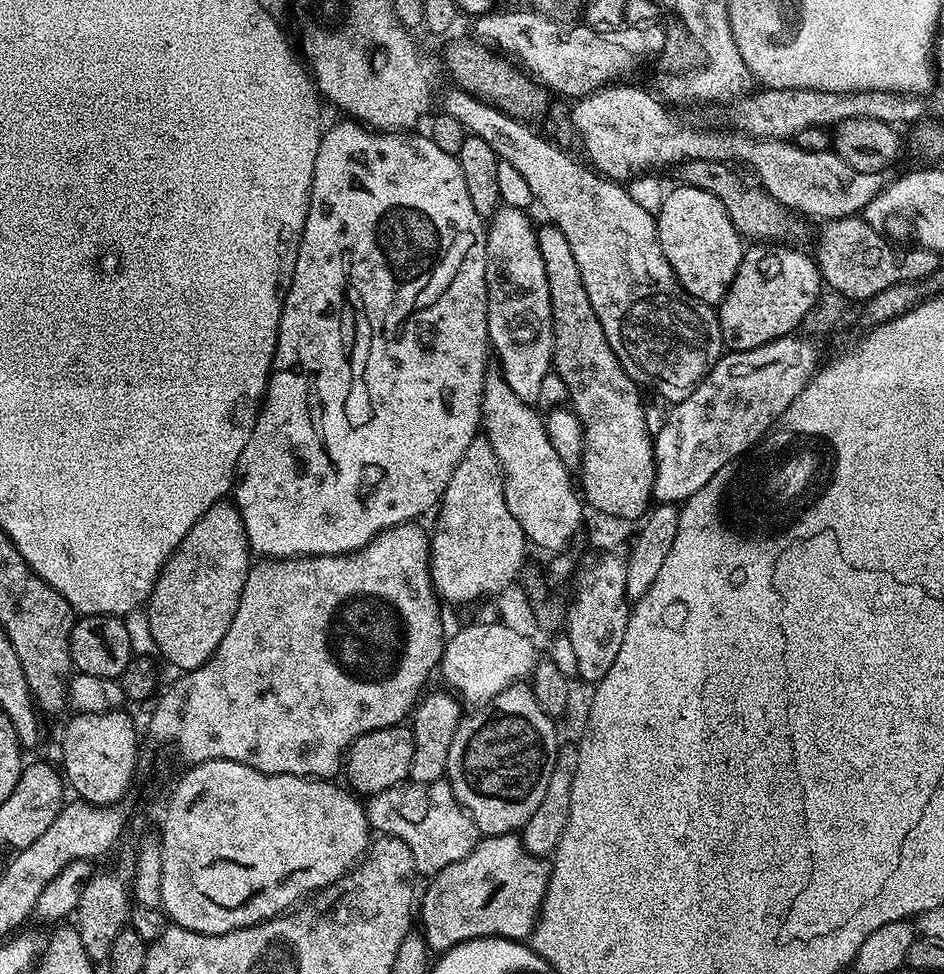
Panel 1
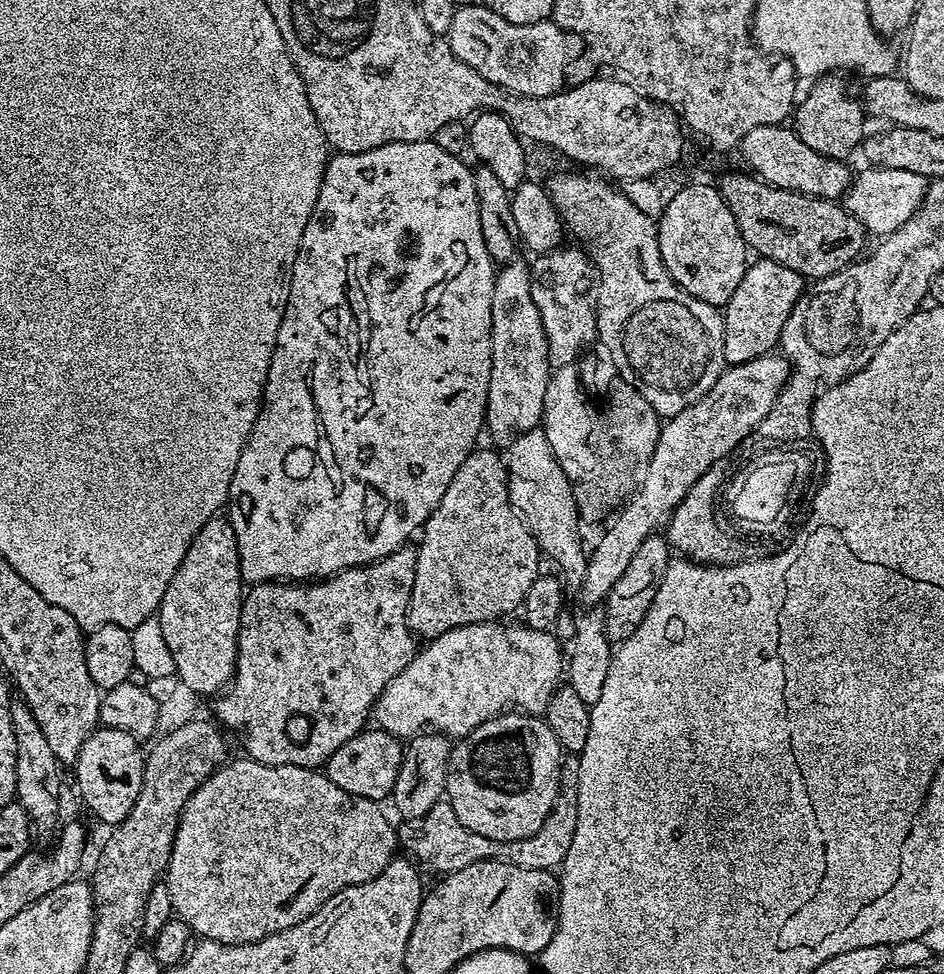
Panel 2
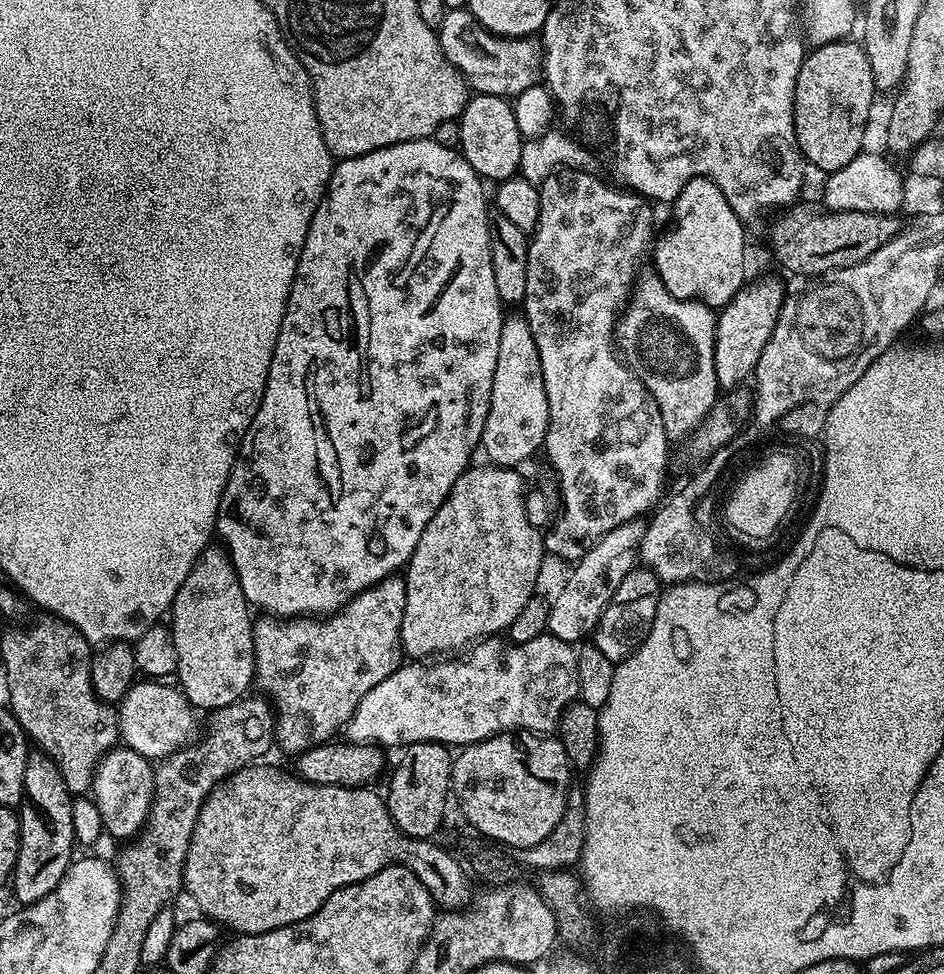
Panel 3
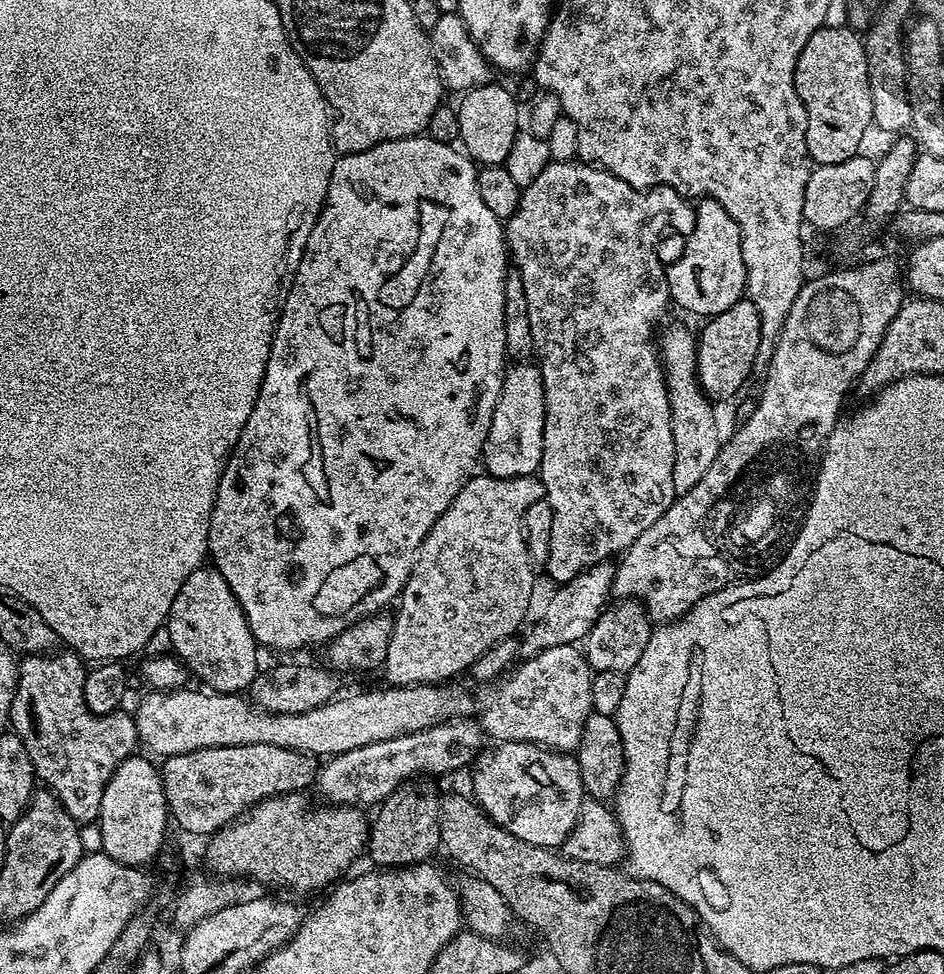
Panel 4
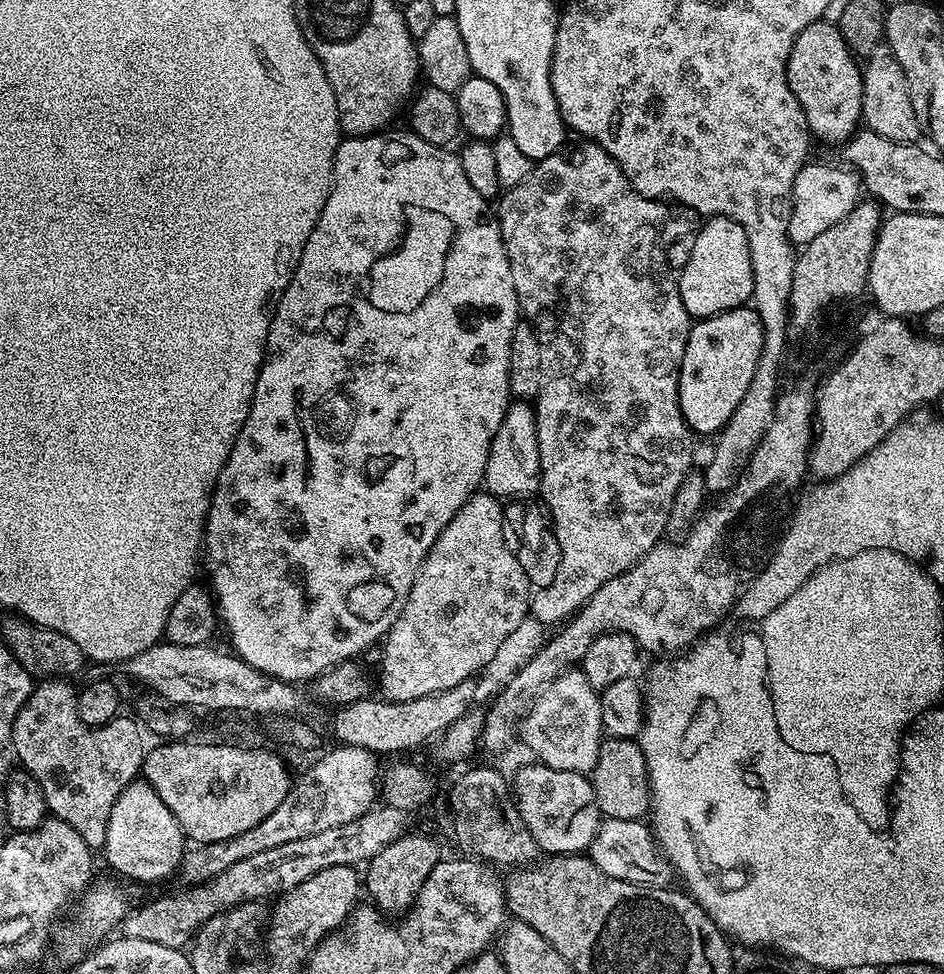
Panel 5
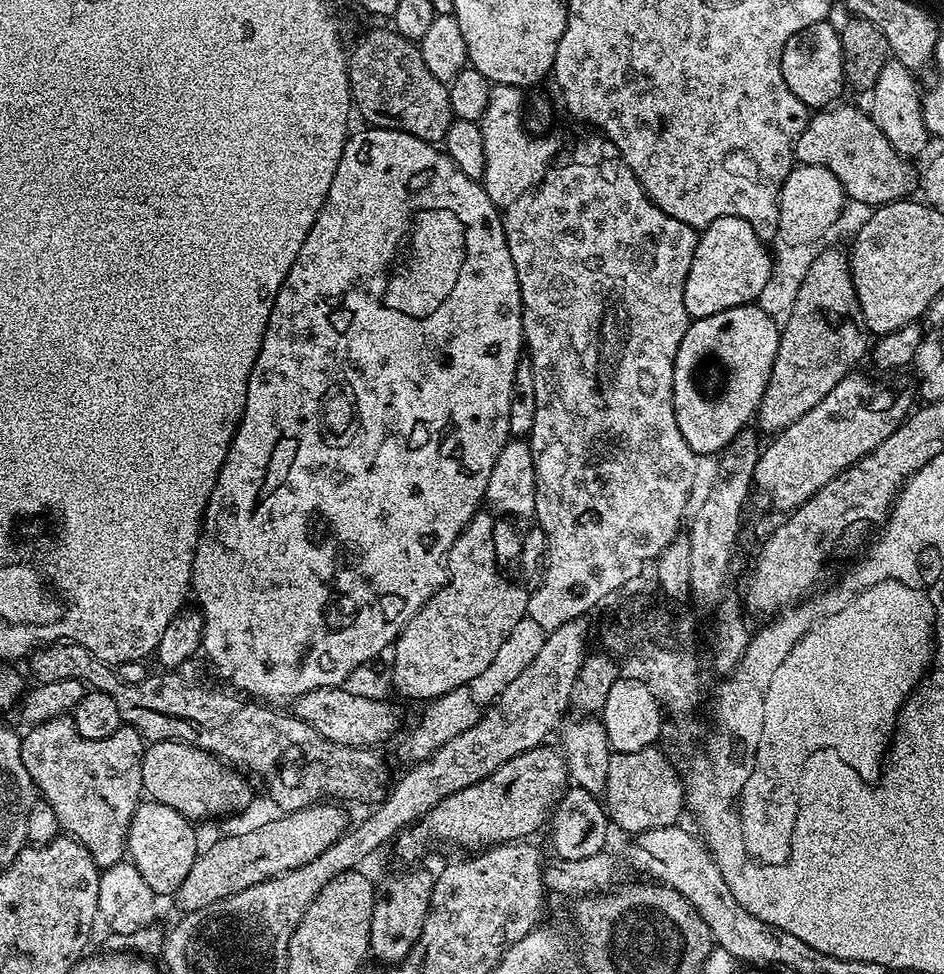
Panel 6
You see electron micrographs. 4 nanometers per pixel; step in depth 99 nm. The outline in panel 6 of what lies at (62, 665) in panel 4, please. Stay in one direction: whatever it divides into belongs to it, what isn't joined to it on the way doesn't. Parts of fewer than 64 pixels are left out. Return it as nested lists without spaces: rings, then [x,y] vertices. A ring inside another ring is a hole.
[[[71,715],[50,718],[44,724],[33,724],[23,733],[22,763],[30,770],[36,791],[54,810],[61,829],[87,850],[97,868],[103,870],[123,861],[128,847],[128,827],[132,815],[145,795],[142,786],[142,758],[146,740],[134,728],[121,726],[110,738],[87,740],[78,734]]]

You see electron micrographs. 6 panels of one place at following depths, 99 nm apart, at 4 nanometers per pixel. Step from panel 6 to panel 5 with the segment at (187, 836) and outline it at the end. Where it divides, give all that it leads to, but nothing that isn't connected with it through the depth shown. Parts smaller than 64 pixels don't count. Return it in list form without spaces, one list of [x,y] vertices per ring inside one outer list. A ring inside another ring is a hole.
[[[137,778],[118,794],[118,802],[110,810],[110,822],[106,826],[106,842],[102,855],[120,876],[128,880],[141,880],[144,884],[156,884],[167,876],[174,877],[181,867],[186,851],[186,837],[178,826],[178,818],[166,810],[166,802],[147,780]]]

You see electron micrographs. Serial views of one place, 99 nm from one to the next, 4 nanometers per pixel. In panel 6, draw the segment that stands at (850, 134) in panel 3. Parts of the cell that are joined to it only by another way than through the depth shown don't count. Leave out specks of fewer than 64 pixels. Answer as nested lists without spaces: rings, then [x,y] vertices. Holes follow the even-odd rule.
[[[823,20],[817,24],[811,24],[802,29],[782,50],[782,78],[786,78],[786,86],[809,110],[823,110],[835,105],[841,99],[840,96],[846,92],[844,82],[844,63],[842,62],[842,42],[840,41],[839,31],[828,20]]]

